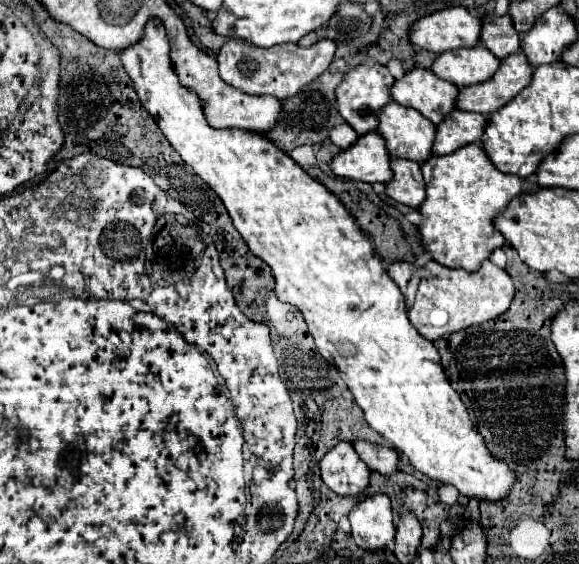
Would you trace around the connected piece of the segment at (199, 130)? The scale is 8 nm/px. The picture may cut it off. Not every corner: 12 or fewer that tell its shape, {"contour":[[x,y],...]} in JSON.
{"contour":[[159,20],[119,58],[367,424],[491,504],[489,452],[337,196],[211,128]]}

